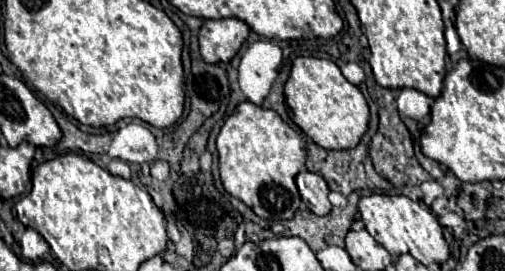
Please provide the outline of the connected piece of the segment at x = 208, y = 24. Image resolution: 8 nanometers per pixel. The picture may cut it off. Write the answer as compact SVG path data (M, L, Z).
M239 18L205 20L199 30L201 56L207 64L229 62L249 36L249 26Z

